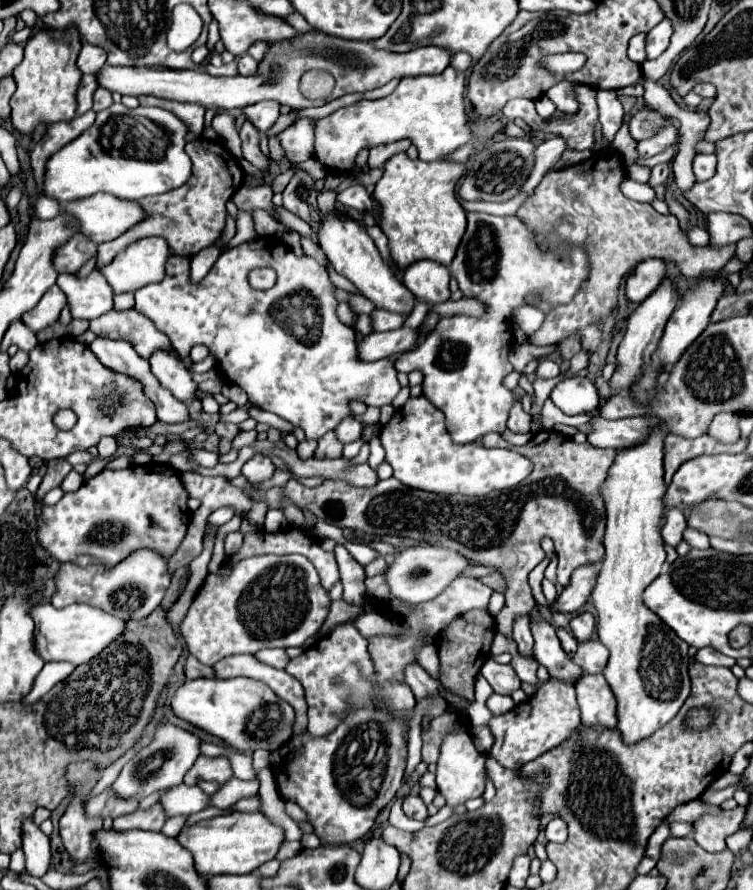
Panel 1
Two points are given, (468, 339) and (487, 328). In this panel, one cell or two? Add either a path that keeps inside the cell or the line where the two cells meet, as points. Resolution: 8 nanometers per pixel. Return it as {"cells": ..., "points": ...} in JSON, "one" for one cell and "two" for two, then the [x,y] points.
{"cells":"one","points":[[471,335]]}

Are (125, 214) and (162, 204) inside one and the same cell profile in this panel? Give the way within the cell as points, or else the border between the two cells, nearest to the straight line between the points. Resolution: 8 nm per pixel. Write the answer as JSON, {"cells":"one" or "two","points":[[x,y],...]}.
{"cells":"two","points":[[99,245],[119,238],[124,232],[143,222],[149,216],[149,213],[143,209],[143,206],[138,201]]}

